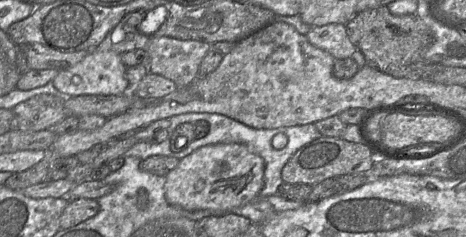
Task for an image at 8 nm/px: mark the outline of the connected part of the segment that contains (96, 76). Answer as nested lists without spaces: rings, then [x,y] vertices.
[[[96,49],[72,68],[59,71],[52,83],[63,97],[120,95],[130,92],[125,72],[121,54]]]

